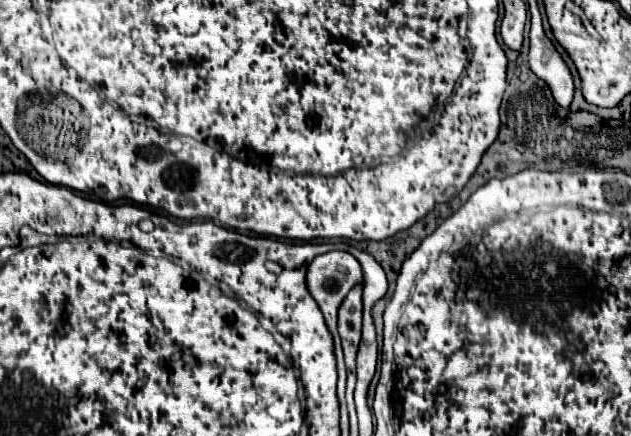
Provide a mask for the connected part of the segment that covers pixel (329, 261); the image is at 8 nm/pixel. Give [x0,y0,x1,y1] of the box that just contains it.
[307,251,361,333]

